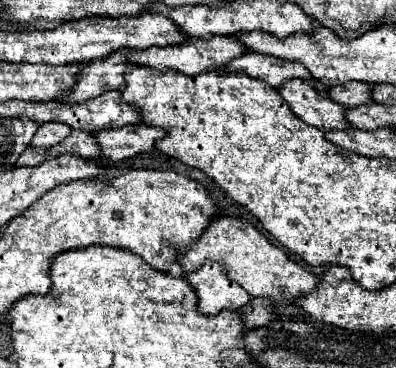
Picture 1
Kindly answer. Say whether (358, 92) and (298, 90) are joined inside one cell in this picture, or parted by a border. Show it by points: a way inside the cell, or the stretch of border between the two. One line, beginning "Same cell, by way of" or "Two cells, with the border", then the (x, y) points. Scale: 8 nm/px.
Two cells, with the border (325, 92), (328, 94), (328, 97), (330, 97), (330, 99), (337, 101), (340, 105), (343, 105), (345, 108), (347, 108)

